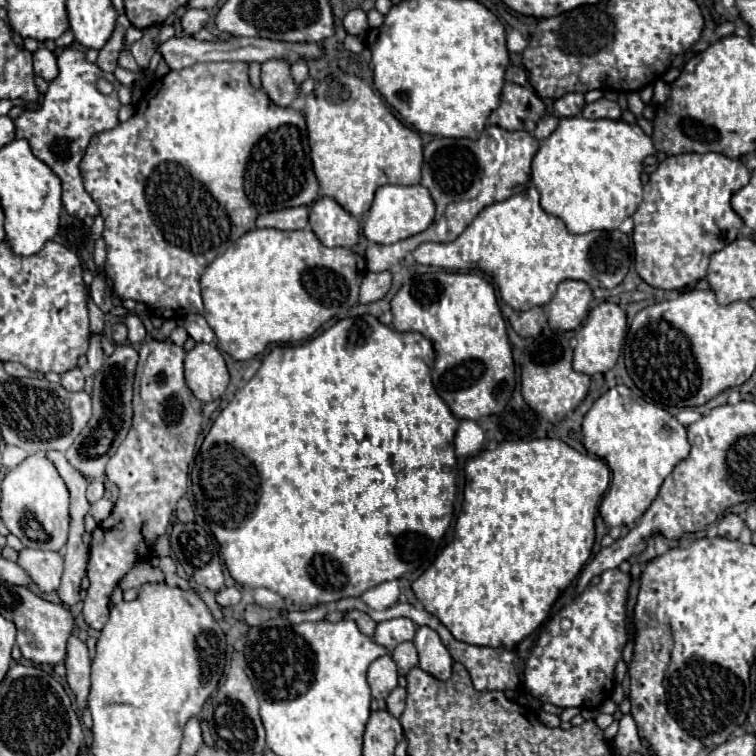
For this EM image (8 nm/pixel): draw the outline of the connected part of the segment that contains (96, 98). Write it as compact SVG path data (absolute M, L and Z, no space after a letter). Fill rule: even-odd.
M67 47L61 51L57 57L57 67L59 75L49 83L49 89L43 97L43 105L37 111L23 111L15 119L15 137L17 139L27 139L31 143L33 153L45 161L59 177L63 183L63 207L67 209L69 215L73 217L87 217L87 215L97 215L99 207L95 201L87 195L83 189L81 173L79 173L79 161L95 133L109 131L119 125L117 113L119 113L119 81L115 79L113 73L101 71L95 63L89 63L85 59L85 53L81 49ZM105 77L107 81L113 83L113 91L109 95L99 93L97 89L97 79Z

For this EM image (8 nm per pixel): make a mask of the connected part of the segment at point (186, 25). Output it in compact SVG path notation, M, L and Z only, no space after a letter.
M187 9L187 13L183 15L183 29L189 31L189 33L195 33L199 31L201 27L205 27L209 19L209 13L205 9Z

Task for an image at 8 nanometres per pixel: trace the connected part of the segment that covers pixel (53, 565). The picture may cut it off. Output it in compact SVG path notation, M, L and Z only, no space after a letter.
M25 547L19 551L17 563L29 573L41 591L51 593L59 589L63 575L63 557L55 551L39 551Z

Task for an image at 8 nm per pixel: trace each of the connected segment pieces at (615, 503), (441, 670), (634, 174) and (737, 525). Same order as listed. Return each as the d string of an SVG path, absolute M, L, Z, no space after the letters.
M615 385L609 391L605 391L593 407L587 411L583 417L583 445L589 453L601 457L607 461L611 469L611 487L605 493L599 513L605 521L607 527L617 527L617 525L633 525L653 503L653 499L659 493L659 487L663 479L673 471L673 467L683 461L689 455L689 443L687 443L687 433L685 427L669 413L669 411L655 403L645 401L639 395L635 395L627 385Z
M419 627L413 639L417 653L419 653L419 667L437 679L451 677L453 659L447 647L441 643L439 635L431 627Z
M563 117L557 129L541 141L539 151L533 157L531 181L541 193L541 207L565 221L571 233L589 231L613 231L625 217L631 217L643 201L643 161L655 153L651 137L635 123L615 119L585 119L585 117Z
M729 513L729 515L725 515L725 517L717 523L717 527L719 527L719 535L721 535L721 537L725 537L725 539L739 539L739 533L741 533L741 529L745 527L745 523L743 523L743 519L741 519L739 515Z

